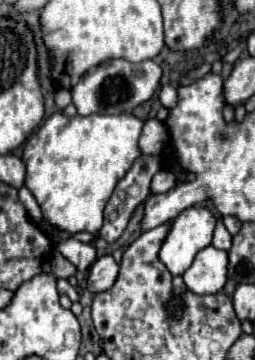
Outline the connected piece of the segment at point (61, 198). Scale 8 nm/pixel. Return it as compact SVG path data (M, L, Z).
M52 114L26 142L26 186L42 208L44 220L56 230L90 232L102 228L104 206L118 180L142 154L138 138L144 122L134 114L90 114L64 116Z

